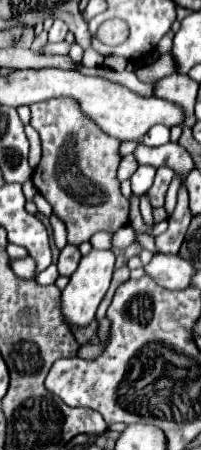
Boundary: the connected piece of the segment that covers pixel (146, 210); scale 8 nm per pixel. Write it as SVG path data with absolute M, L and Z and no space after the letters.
M146 194L141 195L140 196L140 212L144 221L146 222L146 224L148 224L148 226L153 226L154 224L152 209L153 208L149 202L147 195Z

